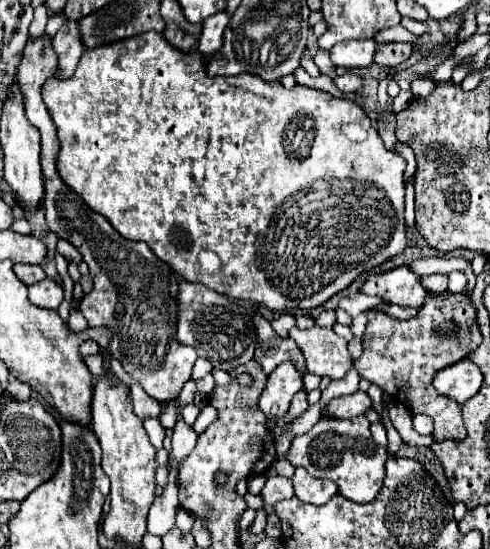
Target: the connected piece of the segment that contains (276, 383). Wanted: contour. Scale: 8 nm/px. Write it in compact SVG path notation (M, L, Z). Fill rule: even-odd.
M292 362L280 364L266 382L266 390L258 398L258 408L266 418L280 420L290 408L292 396L302 390L302 376Z

